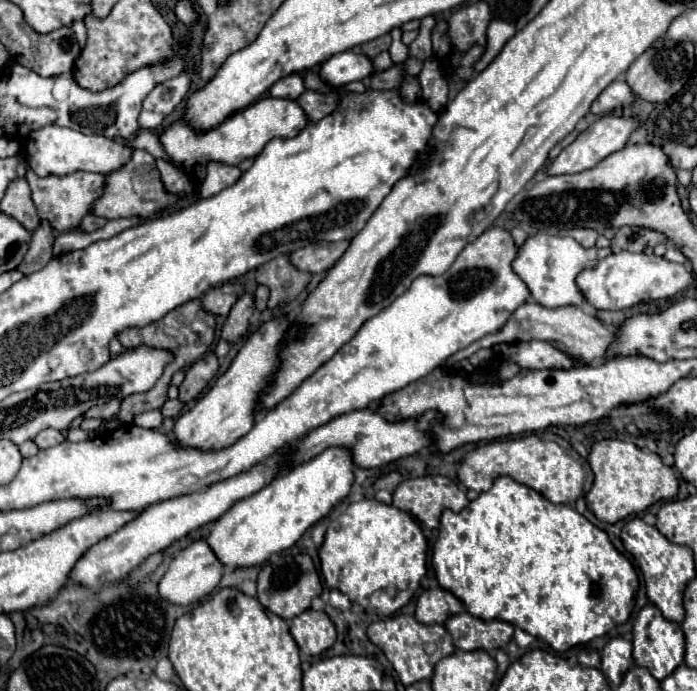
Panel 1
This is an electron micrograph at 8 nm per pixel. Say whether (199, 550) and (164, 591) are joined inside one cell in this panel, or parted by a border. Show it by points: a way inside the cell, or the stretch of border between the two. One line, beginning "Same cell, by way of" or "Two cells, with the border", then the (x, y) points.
Same cell, by way of (190, 556)

